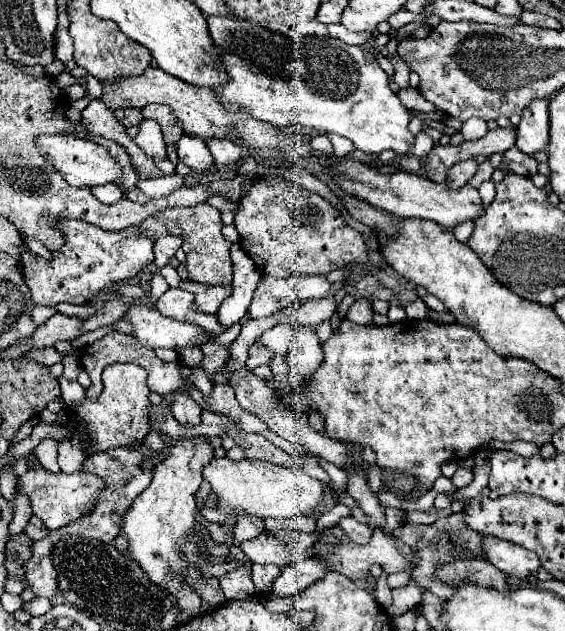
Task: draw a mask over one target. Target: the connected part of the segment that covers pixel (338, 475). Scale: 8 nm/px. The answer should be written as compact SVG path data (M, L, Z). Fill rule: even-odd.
M318 458L318 464L330 474L330 478L332 478L332 482L334 482L334 486L340 490L340 492L346 492L346 474L344 474L344 470L340 470L338 466L332 466L332 462L324 462L322 458Z

